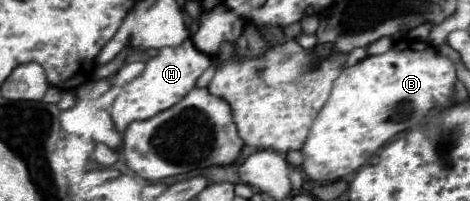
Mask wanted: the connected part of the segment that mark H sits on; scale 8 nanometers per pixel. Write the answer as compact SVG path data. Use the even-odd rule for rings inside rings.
M191 40L183 42L177 48L161 48L157 56L153 56L145 62L145 70L141 72L141 76L127 82L121 88L121 92L117 94L117 98L111 106L111 118L113 118L115 130L125 132L125 128L133 120L147 120L147 118L171 108L179 100L183 100L187 96L187 92L191 92L195 88L197 78L209 68L209 64L211 64L211 56L197 50Z

